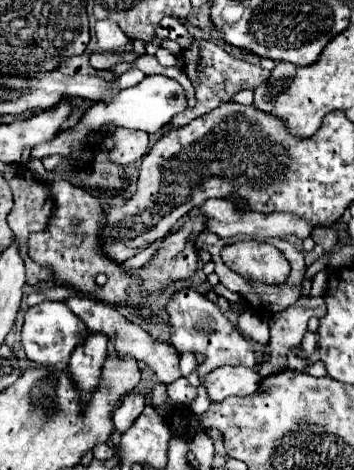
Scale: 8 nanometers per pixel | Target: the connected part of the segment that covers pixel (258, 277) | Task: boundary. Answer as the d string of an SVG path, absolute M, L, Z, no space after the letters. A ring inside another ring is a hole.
M236 241L226 245L220 251L220 255L224 263L232 263L232 271L236 271L249 281L280 285L286 281L290 273L288 261L280 255L276 247L268 243ZM262 265L274 265L274 267L262 267Z

